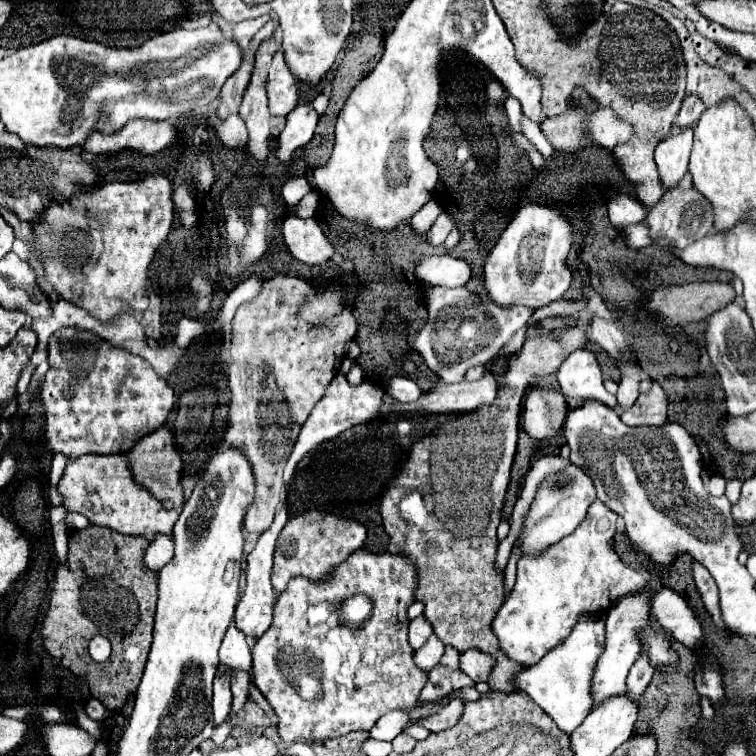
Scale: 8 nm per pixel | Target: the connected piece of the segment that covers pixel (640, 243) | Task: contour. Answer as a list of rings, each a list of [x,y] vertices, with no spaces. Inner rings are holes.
[[[644,221],[628,225],[624,229],[624,237],[626,237],[628,247],[632,247],[632,249],[644,249],[654,243],[654,239],[648,235],[648,223],[644,223]]]

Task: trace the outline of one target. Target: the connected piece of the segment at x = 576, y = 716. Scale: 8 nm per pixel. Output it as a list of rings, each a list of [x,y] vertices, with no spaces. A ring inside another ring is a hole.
[[[606,611],[604,615],[580,615],[576,627],[572,627],[568,639],[564,639],[560,647],[554,647],[552,653],[548,651],[536,667],[528,667],[516,677],[518,689],[528,693],[566,733],[572,733],[592,709],[592,671],[604,649],[604,623]]]

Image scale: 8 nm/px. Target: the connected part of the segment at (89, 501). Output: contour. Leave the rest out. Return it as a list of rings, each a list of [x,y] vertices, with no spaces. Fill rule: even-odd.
[[[82,455],[80,459],[68,459],[64,475],[58,483],[66,511],[82,513],[94,525],[110,527],[122,535],[140,535],[148,541],[156,533],[172,535],[172,527],[178,519],[174,509],[164,509],[162,503],[138,483],[128,467],[128,455]]]

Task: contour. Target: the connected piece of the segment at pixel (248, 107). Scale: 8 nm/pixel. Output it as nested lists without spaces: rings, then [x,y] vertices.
[[[270,35],[268,39],[264,39],[264,43],[260,43],[254,55],[256,61],[254,61],[252,79],[248,83],[244,101],[240,105],[240,117],[244,119],[250,133],[248,149],[258,165],[262,165],[268,157],[270,113],[268,113],[268,97],[266,97],[266,79],[268,79],[268,67],[276,51],[278,51],[276,35]]]

